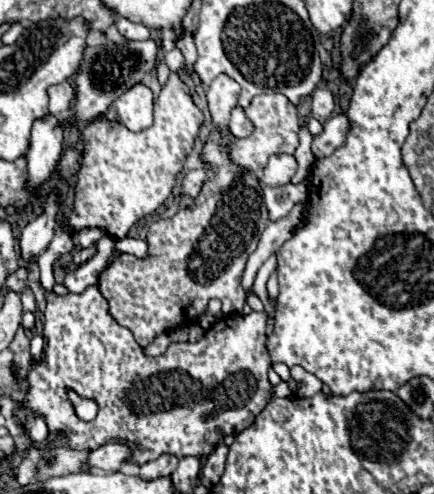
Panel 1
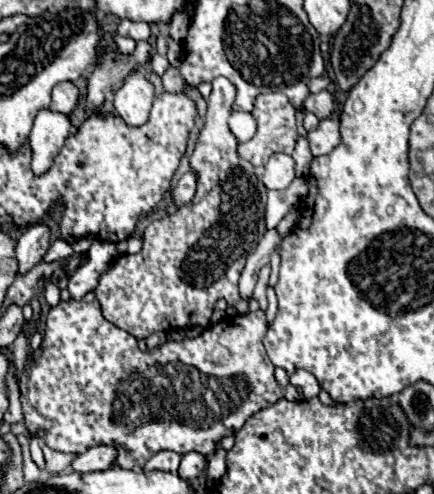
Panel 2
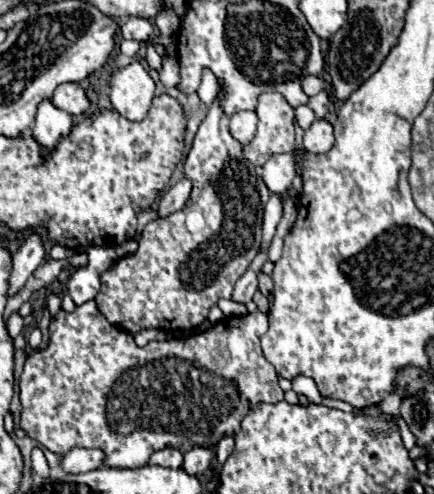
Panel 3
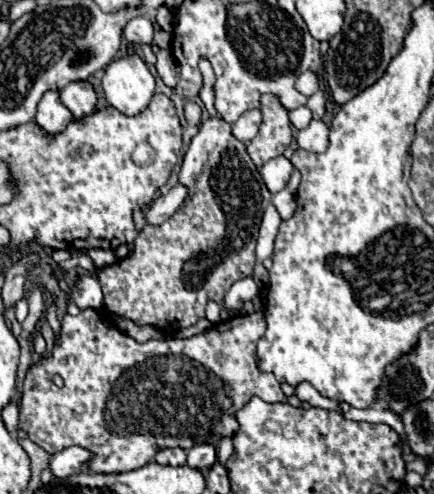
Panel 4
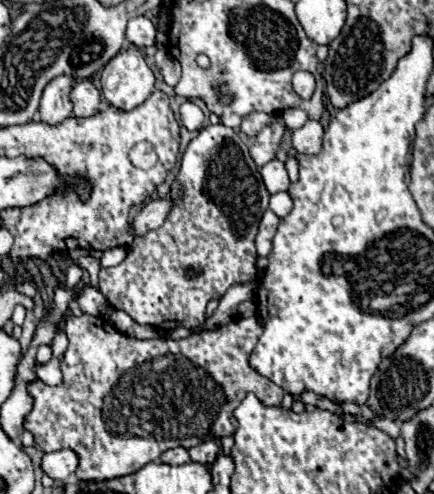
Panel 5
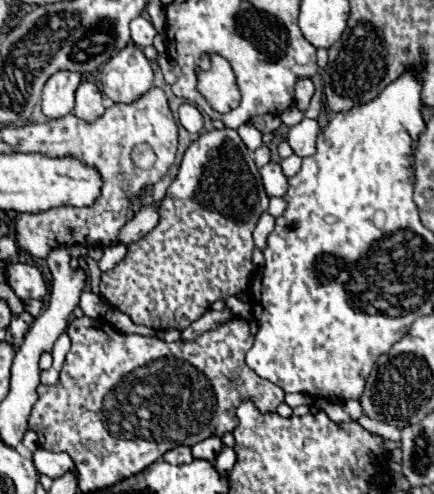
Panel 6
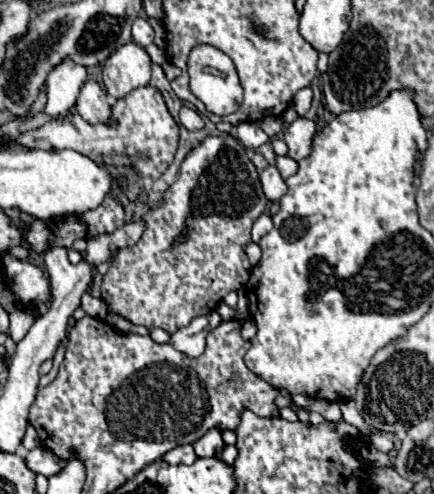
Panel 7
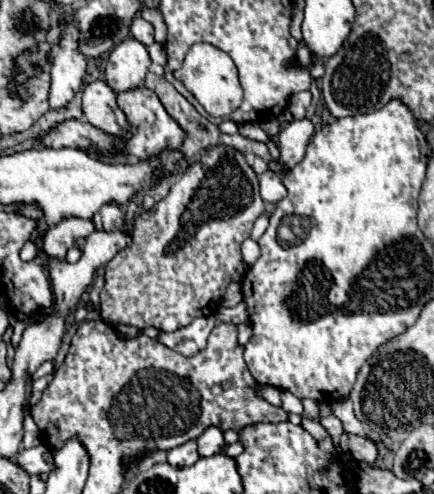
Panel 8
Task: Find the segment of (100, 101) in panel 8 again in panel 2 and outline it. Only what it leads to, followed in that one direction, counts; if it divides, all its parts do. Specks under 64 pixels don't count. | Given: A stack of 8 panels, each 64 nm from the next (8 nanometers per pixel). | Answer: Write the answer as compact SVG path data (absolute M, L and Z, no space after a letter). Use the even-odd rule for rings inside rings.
M60 82L58 86L52 88L52 112L60 114L70 114L78 104L78 88L72 82Z

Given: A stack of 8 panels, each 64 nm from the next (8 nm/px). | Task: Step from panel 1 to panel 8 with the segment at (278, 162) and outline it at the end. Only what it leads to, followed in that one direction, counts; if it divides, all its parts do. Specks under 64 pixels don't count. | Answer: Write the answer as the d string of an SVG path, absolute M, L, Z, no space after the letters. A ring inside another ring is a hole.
M266 170L258 178L260 178L260 194L262 194L262 200L264 202L276 204L278 200L282 200L286 196L286 188L284 188L282 178L280 178L278 172Z

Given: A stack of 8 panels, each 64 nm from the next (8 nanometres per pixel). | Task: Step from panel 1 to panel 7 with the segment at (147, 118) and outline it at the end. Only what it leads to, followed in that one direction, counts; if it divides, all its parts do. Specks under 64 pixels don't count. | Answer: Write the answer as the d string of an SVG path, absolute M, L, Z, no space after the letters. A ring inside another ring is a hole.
M134 42L124 44L102 66L104 90L114 98L124 98L132 90L148 86L152 74L150 64L144 48Z

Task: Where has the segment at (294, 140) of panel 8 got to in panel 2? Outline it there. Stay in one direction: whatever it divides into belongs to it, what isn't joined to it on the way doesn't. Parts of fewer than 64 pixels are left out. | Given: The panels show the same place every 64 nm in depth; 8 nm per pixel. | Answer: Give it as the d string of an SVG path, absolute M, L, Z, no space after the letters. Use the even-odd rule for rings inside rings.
M320 120L320 126L308 132L310 150L314 156L330 154L340 144L340 120Z

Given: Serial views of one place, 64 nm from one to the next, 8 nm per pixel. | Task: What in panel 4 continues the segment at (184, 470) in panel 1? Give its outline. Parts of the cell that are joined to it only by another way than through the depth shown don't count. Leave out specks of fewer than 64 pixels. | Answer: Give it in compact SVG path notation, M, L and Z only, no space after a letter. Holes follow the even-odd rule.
M196 444L188 450L188 466L196 470L208 470L216 462L216 450L210 444Z

